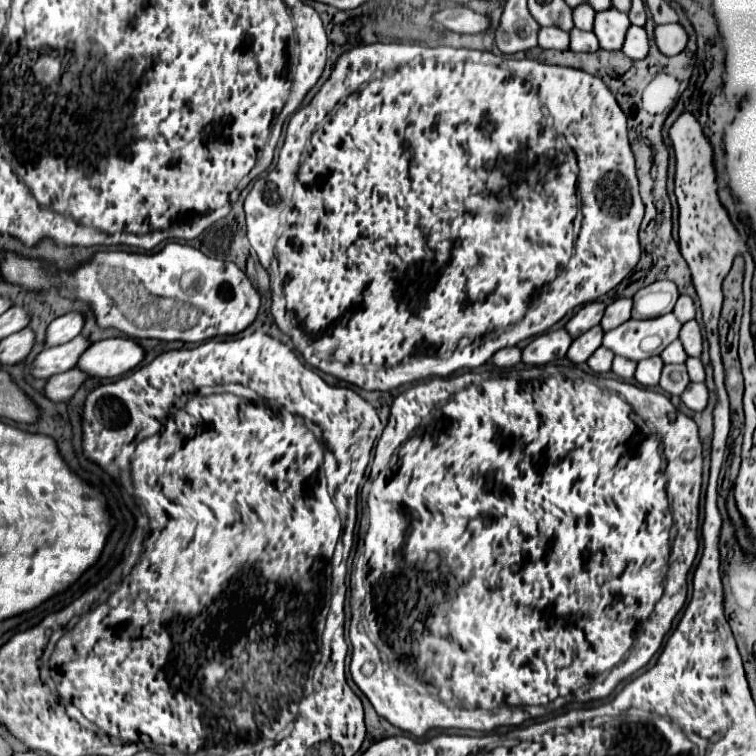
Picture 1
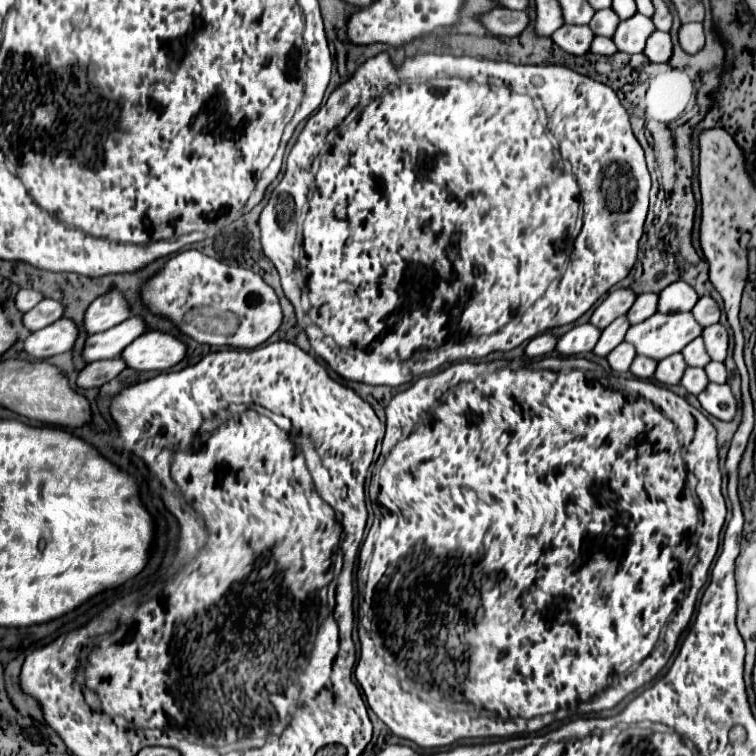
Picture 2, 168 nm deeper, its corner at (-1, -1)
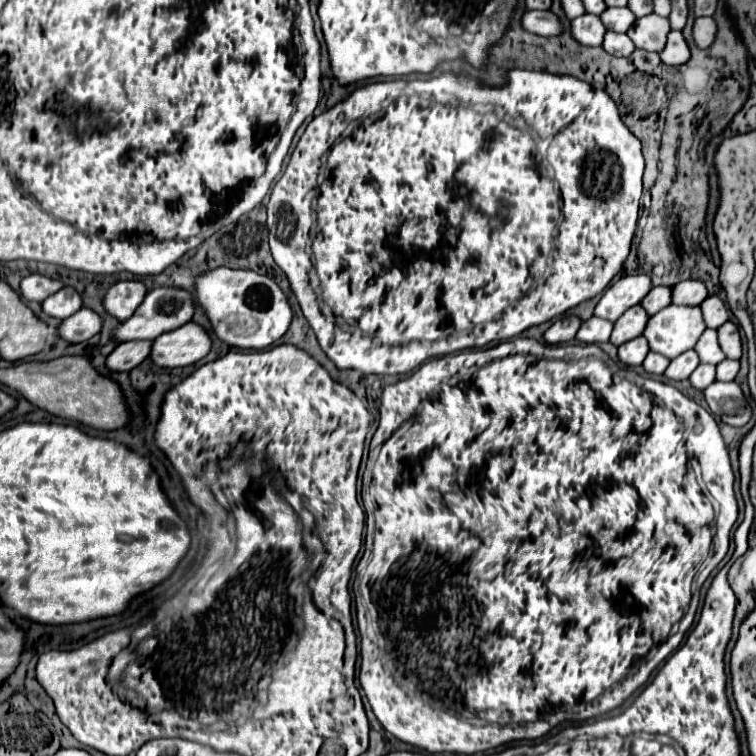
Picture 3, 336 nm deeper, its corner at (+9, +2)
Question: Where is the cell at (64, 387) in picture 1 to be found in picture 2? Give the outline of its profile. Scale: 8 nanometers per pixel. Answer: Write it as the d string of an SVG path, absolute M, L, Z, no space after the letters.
M119 358L91 362L85 370L81 370L81 374L77 378L77 388L83 388L83 390L99 388L99 386L107 384L109 380L117 378L125 368L127 368L127 364Z

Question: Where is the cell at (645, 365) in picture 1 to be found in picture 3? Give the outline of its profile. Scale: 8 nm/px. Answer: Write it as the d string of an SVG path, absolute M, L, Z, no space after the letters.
M685 351L681 353L679 357L671 359L669 361L669 367L665 369L663 377L671 379L671 381L683 381L689 377L689 373L699 365L697 361L697 353L691 353L691 351Z

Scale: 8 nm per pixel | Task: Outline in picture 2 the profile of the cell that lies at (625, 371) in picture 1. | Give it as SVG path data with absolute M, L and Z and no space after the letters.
M637 356L635 362L631 364L631 374L635 374L637 378L653 378L655 374L655 368L657 368L657 360L651 360L647 356Z

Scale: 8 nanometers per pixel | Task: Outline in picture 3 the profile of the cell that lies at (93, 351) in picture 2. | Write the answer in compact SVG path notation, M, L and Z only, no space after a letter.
M157 287L153 291L149 291L143 299L143 303L135 309L135 313L121 321L113 331L111 331L111 341L115 343L129 343L129 341L145 341L145 339L153 339L165 331L177 329L179 325L185 325L187 321L191 321L195 313L195 299L193 293L183 291L183 289L175 289L175 287Z

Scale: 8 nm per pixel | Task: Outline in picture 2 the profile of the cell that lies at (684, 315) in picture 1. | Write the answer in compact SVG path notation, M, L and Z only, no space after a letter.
M703 296L695 308L693 308L693 314L695 314L695 320L705 328L705 326L711 326L711 324L717 324L719 318L721 318L721 308L719 304L711 298L711 296Z

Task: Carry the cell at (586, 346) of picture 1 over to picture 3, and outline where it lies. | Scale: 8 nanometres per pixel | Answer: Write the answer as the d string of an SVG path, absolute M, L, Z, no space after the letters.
M631 307L627 309L615 323L613 323L613 331L611 331L611 337L609 341L613 345L621 345L629 339L635 339L641 335L641 329L645 327L645 321L649 319L649 315L639 307Z

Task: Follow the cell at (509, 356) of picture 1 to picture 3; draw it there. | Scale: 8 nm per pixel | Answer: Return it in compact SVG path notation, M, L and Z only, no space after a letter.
M573 315L563 317L563 319L555 321L555 323L543 333L543 341L545 341L547 345L569 343L569 341L573 341L573 337L575 337L579 325L581 325L581 321L579 321L577 317L573 317Z

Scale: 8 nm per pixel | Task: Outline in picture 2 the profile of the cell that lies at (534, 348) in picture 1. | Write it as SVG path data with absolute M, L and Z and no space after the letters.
M581 324L571 328L567 334L563 334L557 342L555 352L565 354L565 356L579 356L585 354L589 358L591 356L591 348L595 348L597 340L599 340L599 332L603 332L601 328L593 328L593 324Z

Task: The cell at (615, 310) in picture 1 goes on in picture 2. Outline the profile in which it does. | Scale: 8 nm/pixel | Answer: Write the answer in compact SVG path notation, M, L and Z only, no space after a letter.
M639 294L637 302L631 306L631 310L627 312L627 318L631 324L637 324L637 322L643 322L647 320L649 316L655 314L655 304L659 302L659 296L657 294Z

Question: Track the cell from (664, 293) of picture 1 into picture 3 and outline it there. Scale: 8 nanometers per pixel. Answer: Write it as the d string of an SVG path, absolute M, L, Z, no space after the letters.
M679 281L671 287L673 305L699 305L707 297L707 289L701 281Z

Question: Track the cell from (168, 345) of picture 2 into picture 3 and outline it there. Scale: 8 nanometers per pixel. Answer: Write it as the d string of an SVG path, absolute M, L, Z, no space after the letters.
M195 323L181 325L153 339L149 359L159 367L185 367L203 359L211 349L211 337Z

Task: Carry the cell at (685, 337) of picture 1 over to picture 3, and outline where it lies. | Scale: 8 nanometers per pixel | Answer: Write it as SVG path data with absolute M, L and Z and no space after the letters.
M727 321L721 327L717 327L717 341L725 357L733 357L733 359L741 357L741 335L735 323Z

